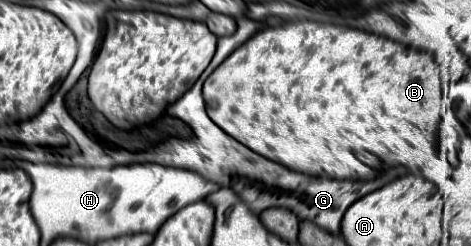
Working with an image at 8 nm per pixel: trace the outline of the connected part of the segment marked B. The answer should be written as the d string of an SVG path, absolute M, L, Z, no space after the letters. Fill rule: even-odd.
M295 20L295 22L285 22L281 26L267 26L253 34L245 44L241 44L221 66L217 66L211 76L203 84L203 98L207 106L209 118L225 130L229 136L251 148L253 152L279 162L291 170L303 172L303 174L313 174L321 178L337 178L337 180L373 180L381 170L387 166L399 166L401 158L405 162L405 154L413 154L415 146L417 150L425 152L425 146L421 144L433 144L437 142L437 124L439 124L439 114L441 114L441 78L439 78L439 64L435 62L435 56L423 50L409 48L399 42L393 42L389 38L347 28L347 26L335 26L335 24L321 24L321 22L311 22L311 20Z

